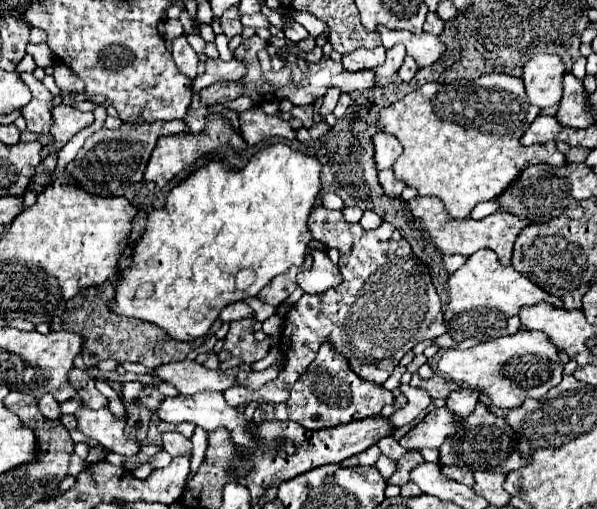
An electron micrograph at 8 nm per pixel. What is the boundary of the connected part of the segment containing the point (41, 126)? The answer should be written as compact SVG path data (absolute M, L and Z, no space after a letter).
M21 74L21 78L33 94L33 100L21 110L27 120L27 130L33 134L49 134L53 96L33 74Z

